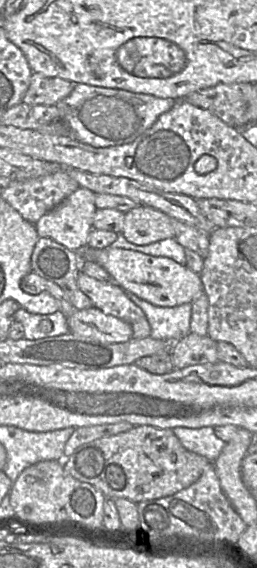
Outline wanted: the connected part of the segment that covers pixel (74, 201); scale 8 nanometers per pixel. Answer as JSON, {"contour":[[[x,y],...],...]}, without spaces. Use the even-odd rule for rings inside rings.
{"contour":[[[78,188],[35,224],[41,238],[50,238],[68,249],[79,251],[87,246],[93,229],[96,193]]]}

